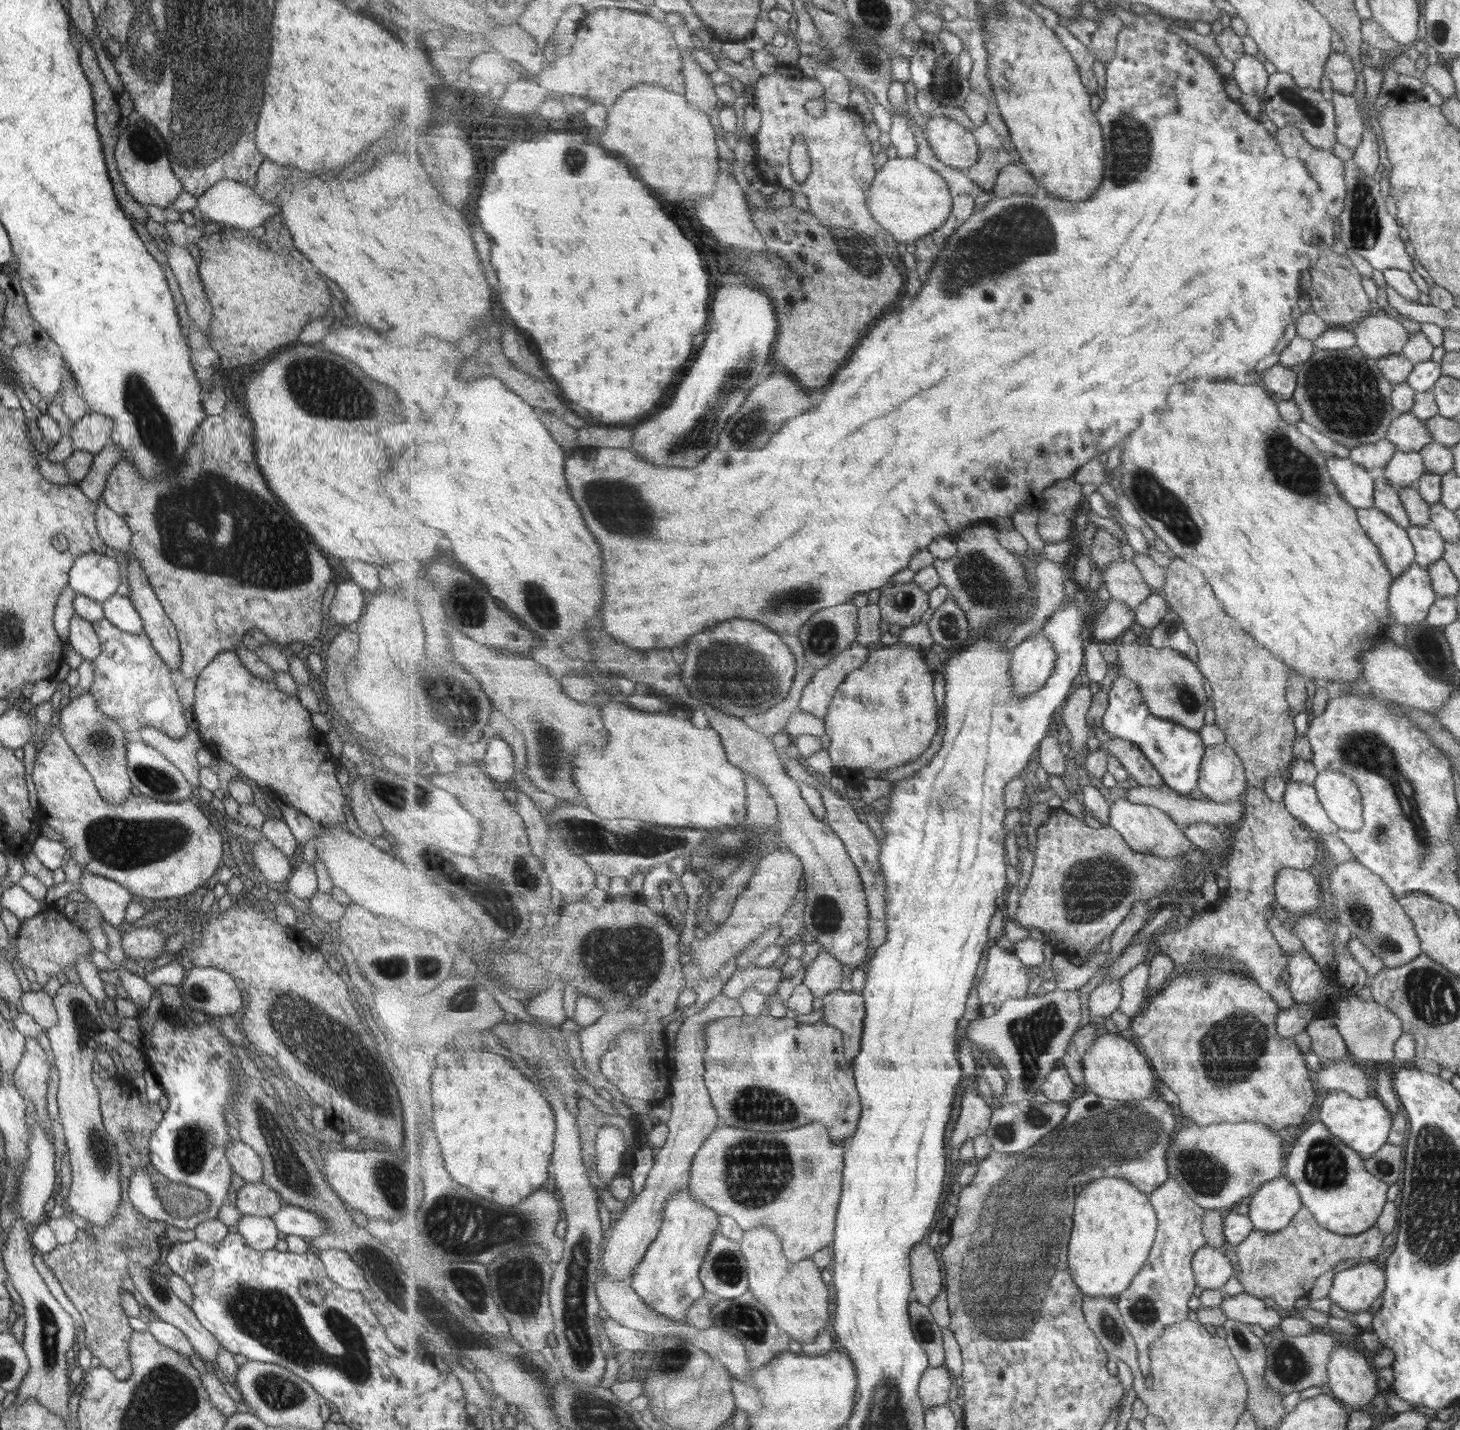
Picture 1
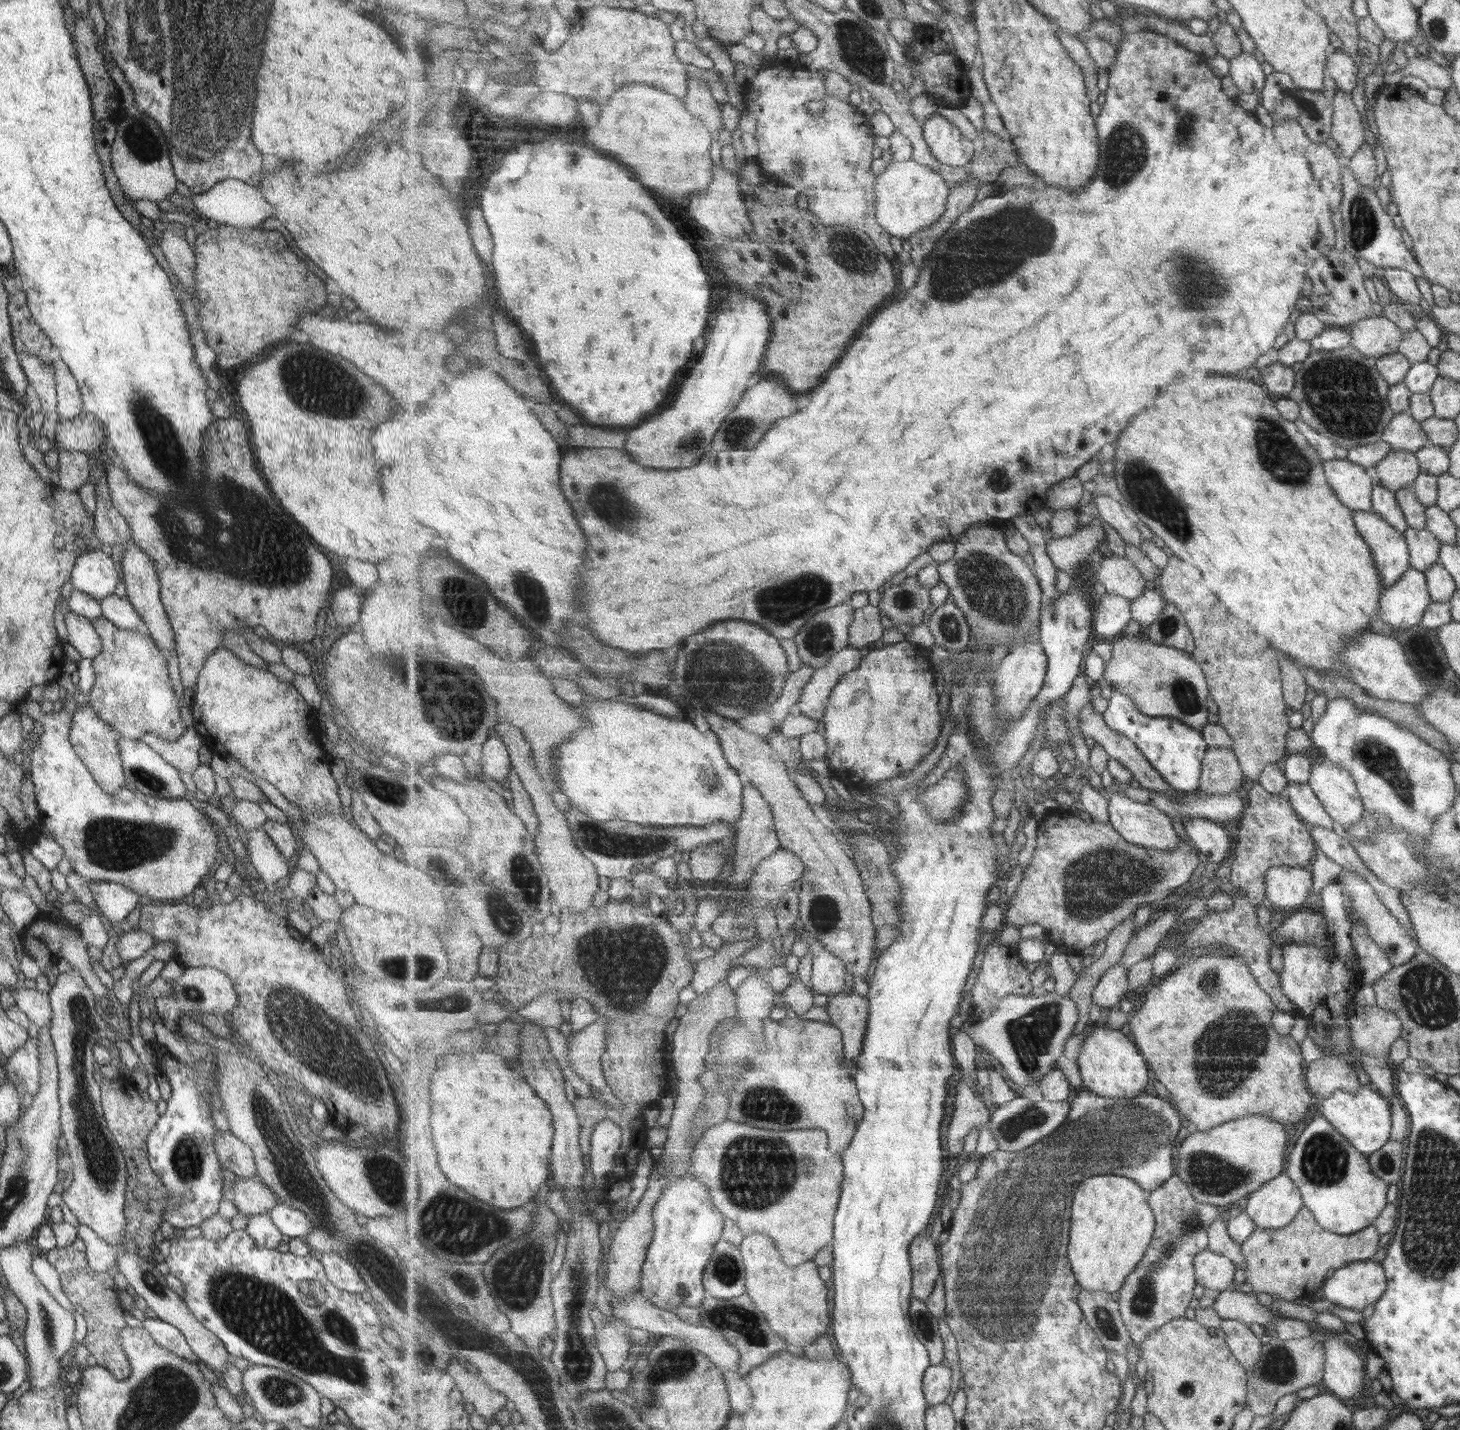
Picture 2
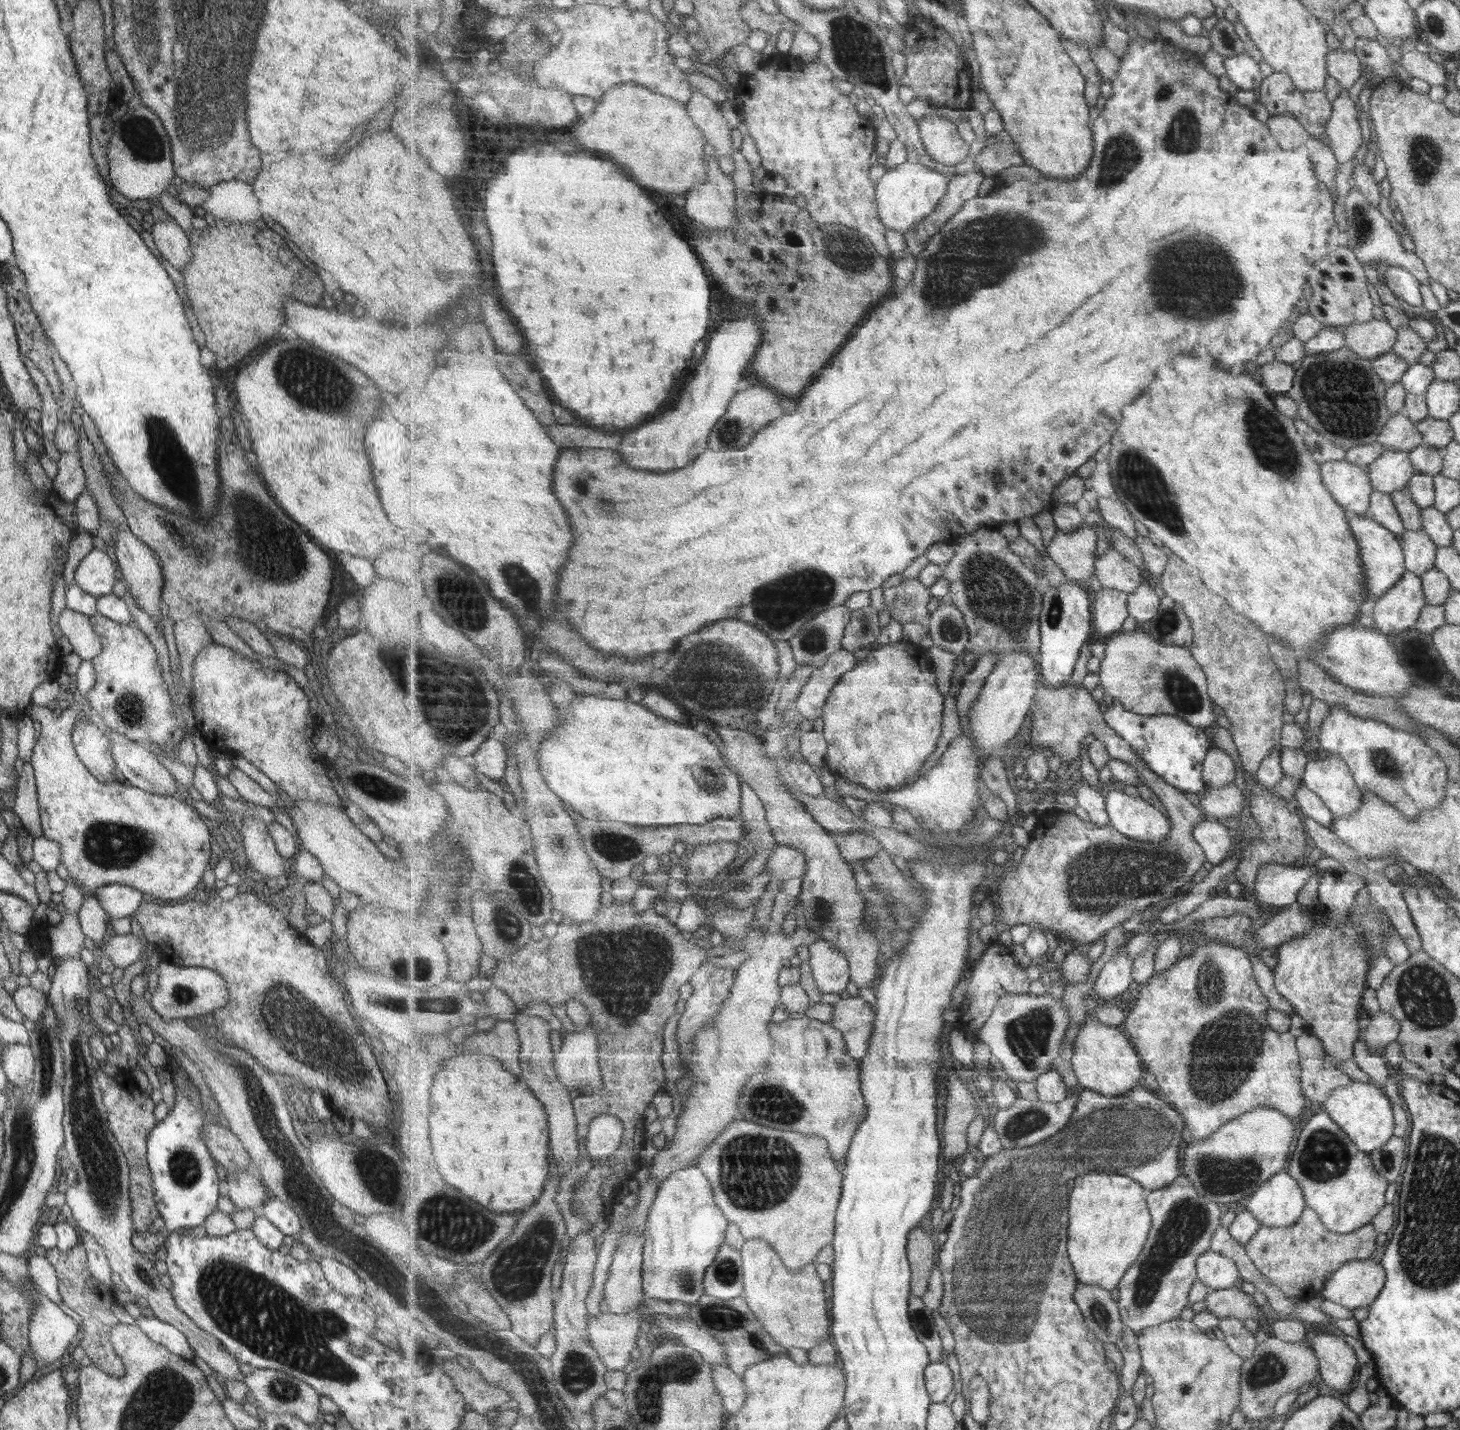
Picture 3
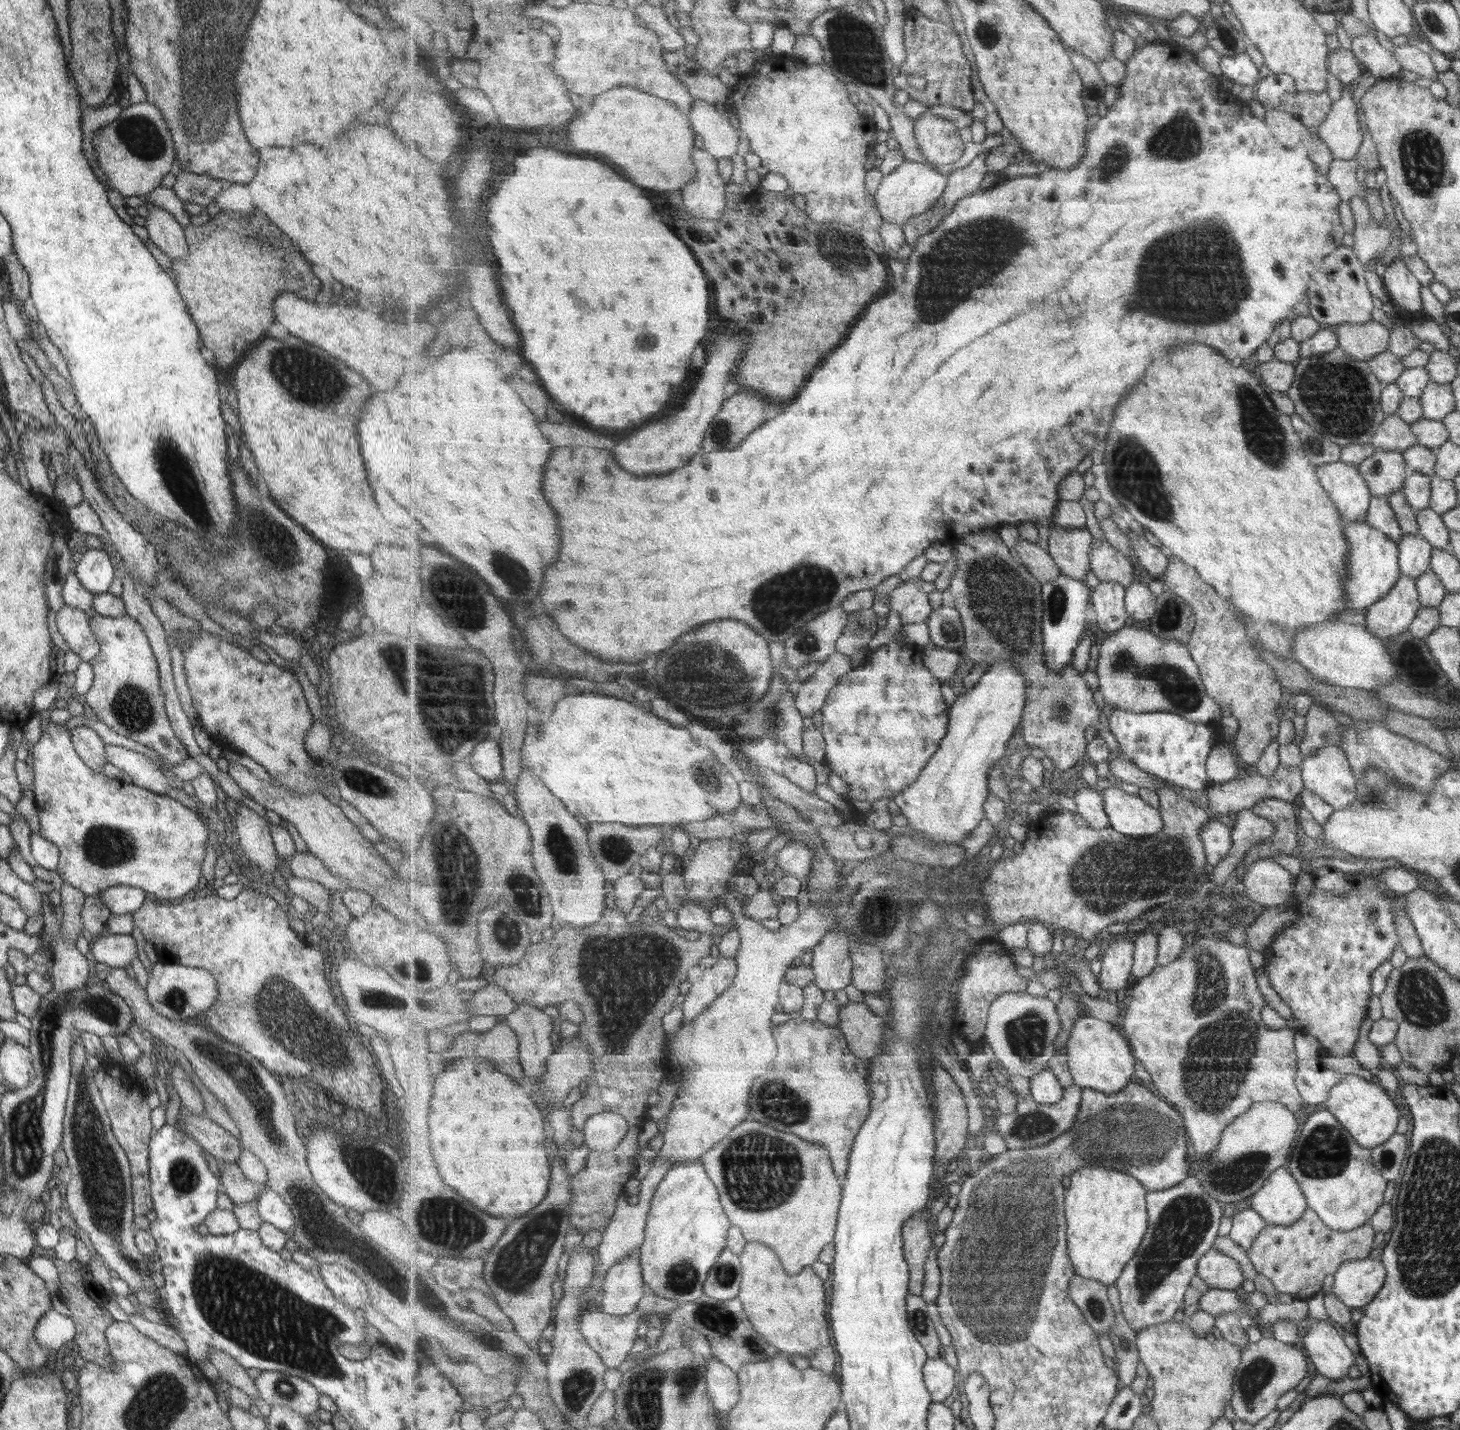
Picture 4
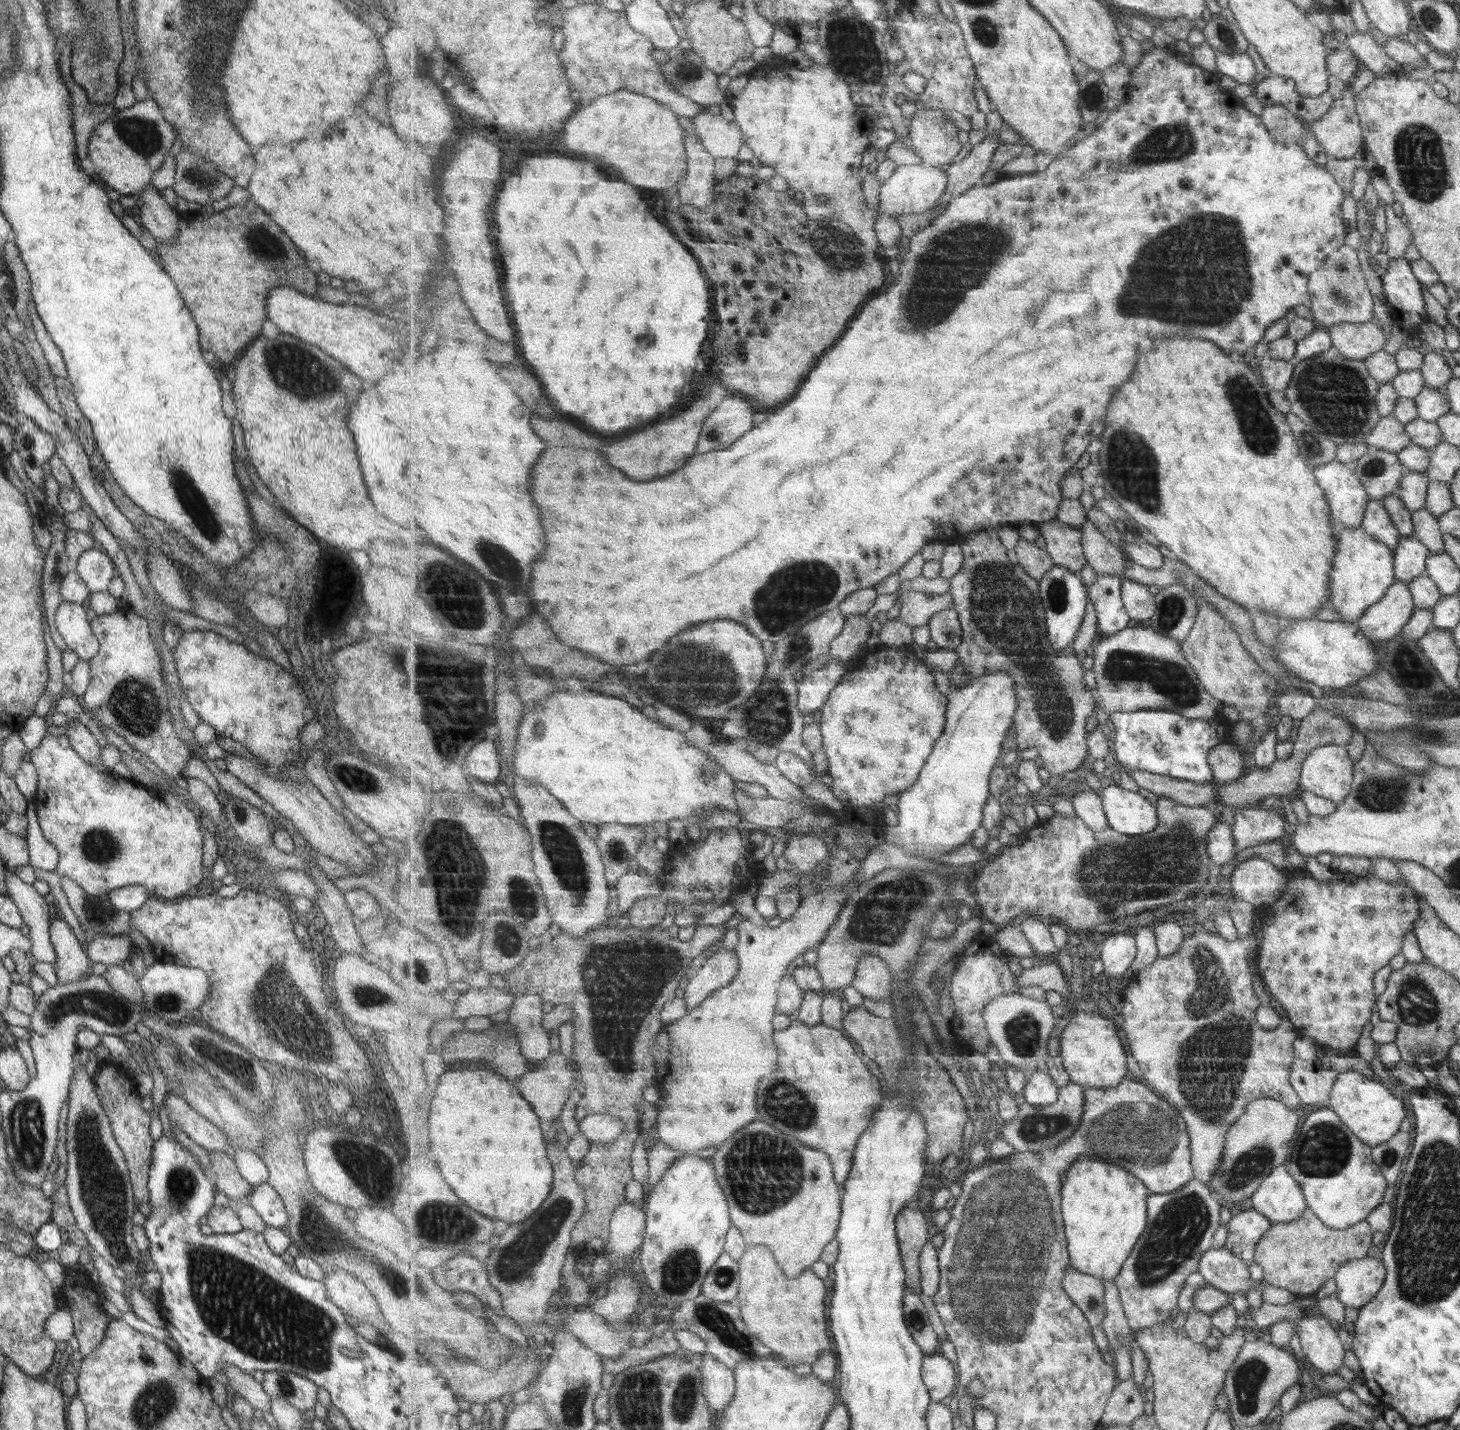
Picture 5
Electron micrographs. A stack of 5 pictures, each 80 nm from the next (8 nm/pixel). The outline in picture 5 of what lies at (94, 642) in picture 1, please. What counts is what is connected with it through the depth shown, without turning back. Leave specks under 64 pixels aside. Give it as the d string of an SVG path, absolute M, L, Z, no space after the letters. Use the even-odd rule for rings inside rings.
M62 601L55 612L55 628L64 640L66 648L84 661L93 658L99 650L99 643L93 636L88 622L81 605Z

